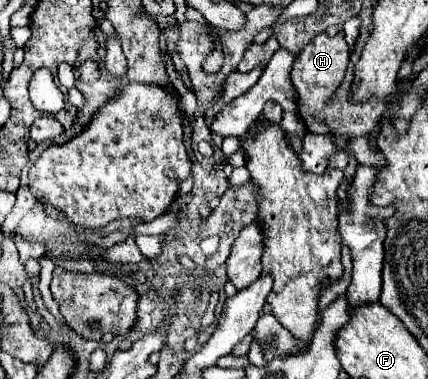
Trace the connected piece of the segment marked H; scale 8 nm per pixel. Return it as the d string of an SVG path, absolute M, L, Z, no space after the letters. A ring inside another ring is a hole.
M340 30L334 38L328 38L324 32L318 34L312 42L306 45L292 66L292 84L298 94L298 114L304 120L306 128L314 134L326 134L328 128L324 126L324 102L330 100L334 90L344 78L346 66L348 66L350 48L344 40L344 32Z

